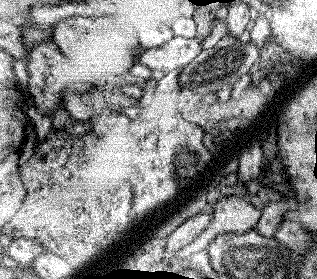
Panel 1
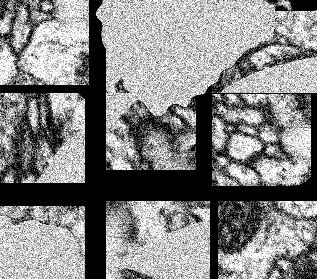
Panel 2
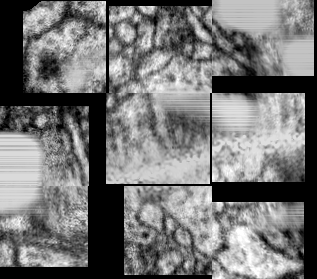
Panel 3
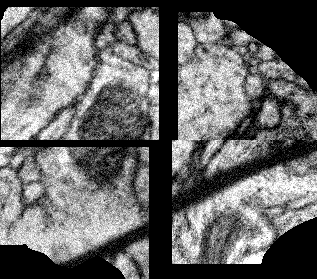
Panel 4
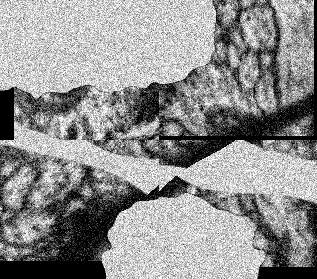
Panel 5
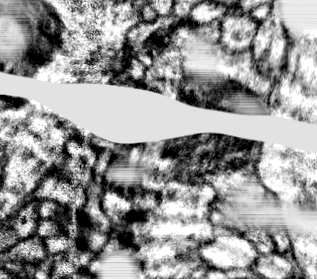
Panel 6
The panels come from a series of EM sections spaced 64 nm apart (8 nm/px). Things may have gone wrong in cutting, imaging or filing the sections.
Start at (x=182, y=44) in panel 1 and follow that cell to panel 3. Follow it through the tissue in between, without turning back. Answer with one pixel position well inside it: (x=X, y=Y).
(x=125, y=32)

